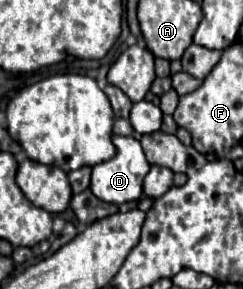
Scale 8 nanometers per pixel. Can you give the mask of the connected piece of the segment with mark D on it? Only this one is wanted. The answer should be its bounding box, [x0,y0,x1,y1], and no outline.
[90,136,150,204]

